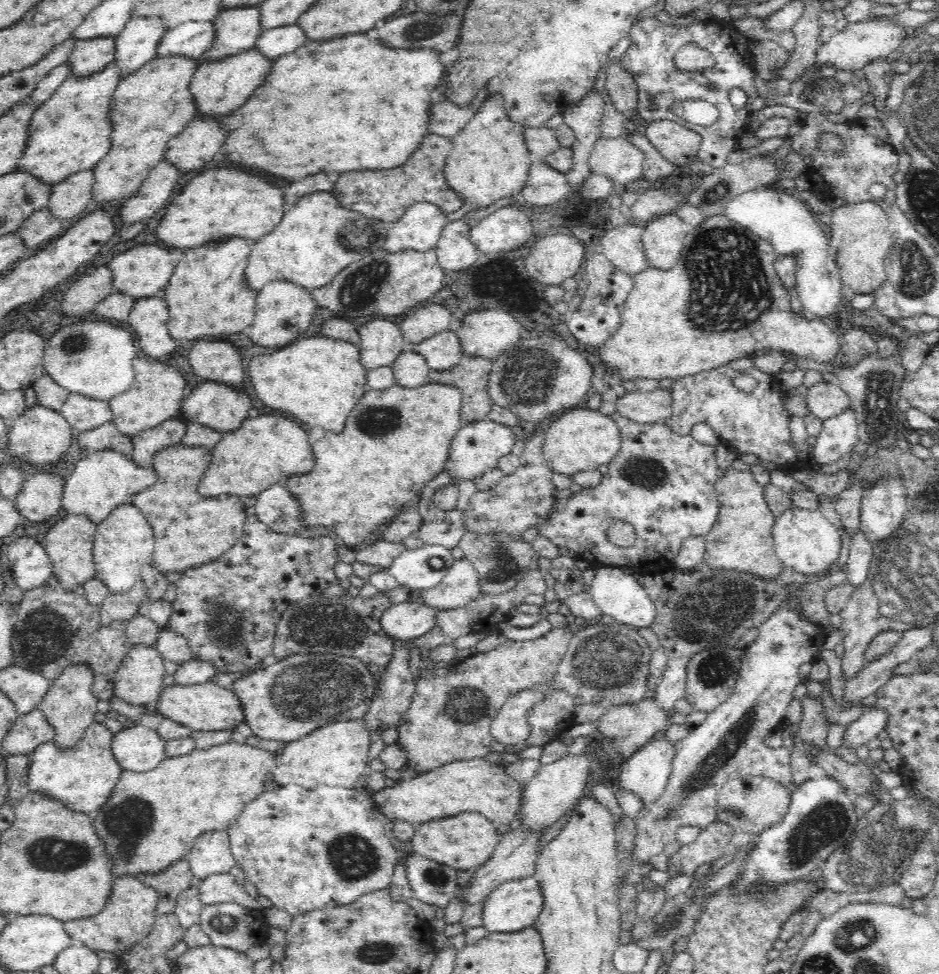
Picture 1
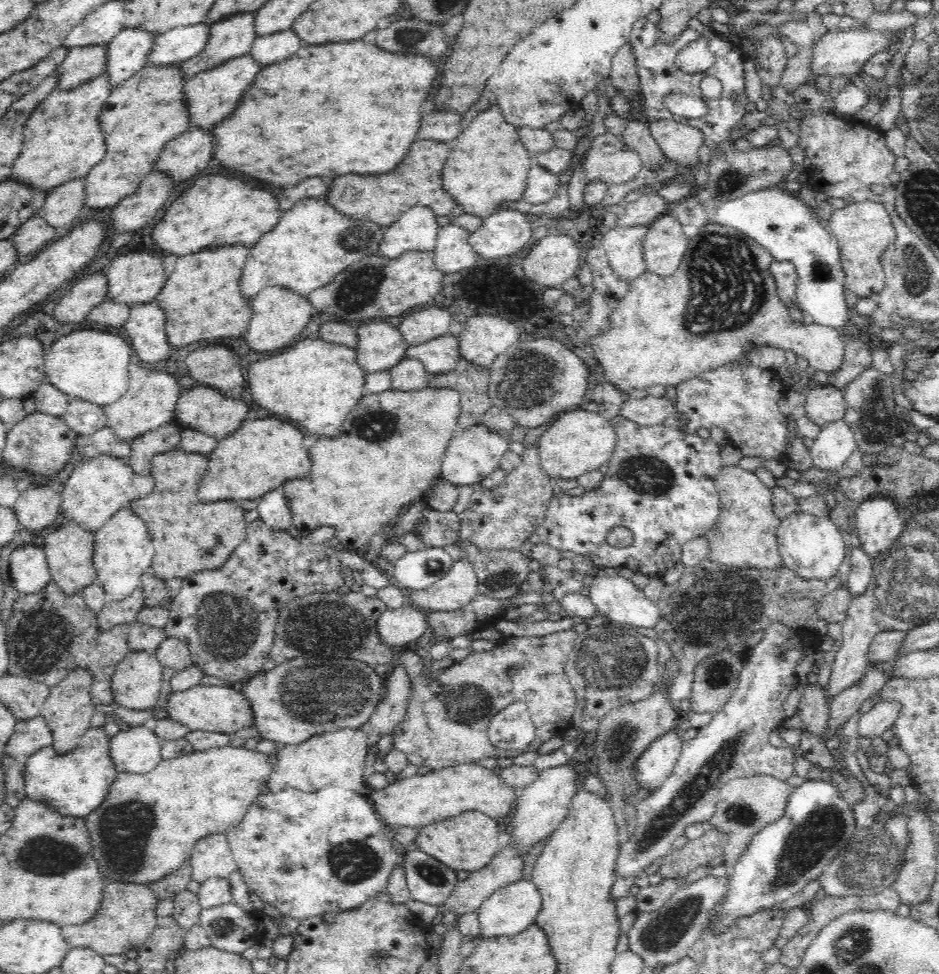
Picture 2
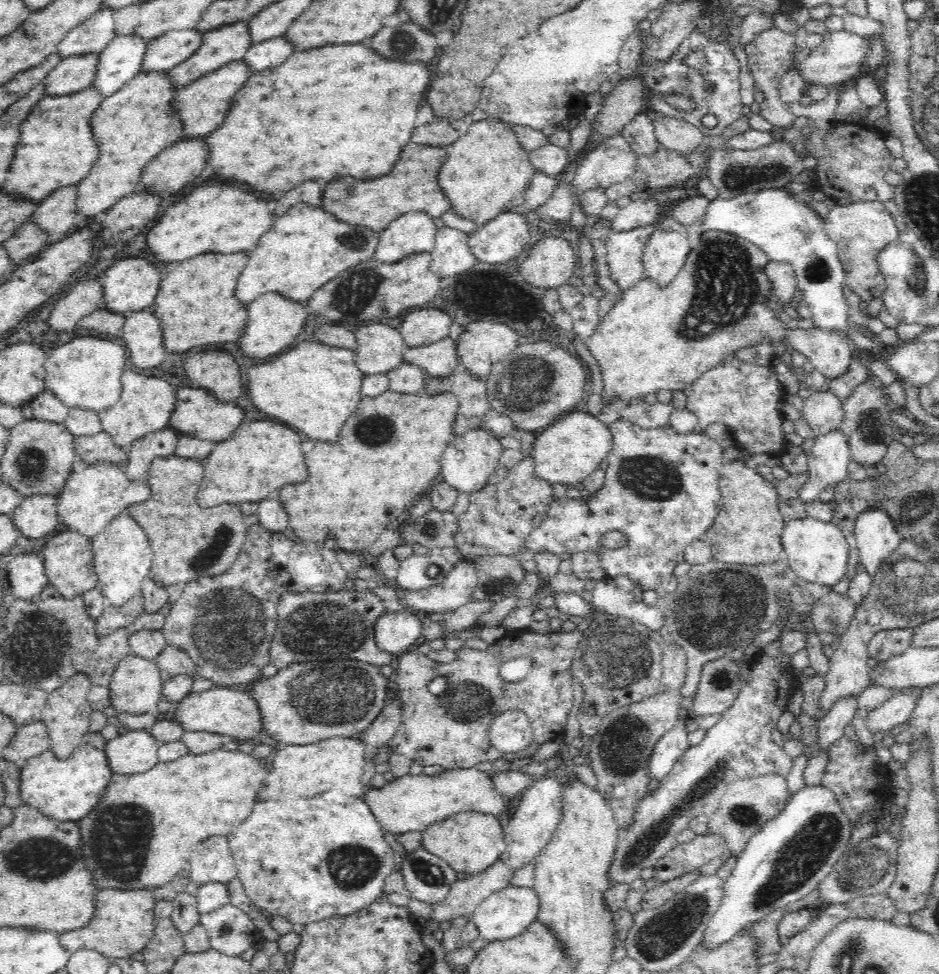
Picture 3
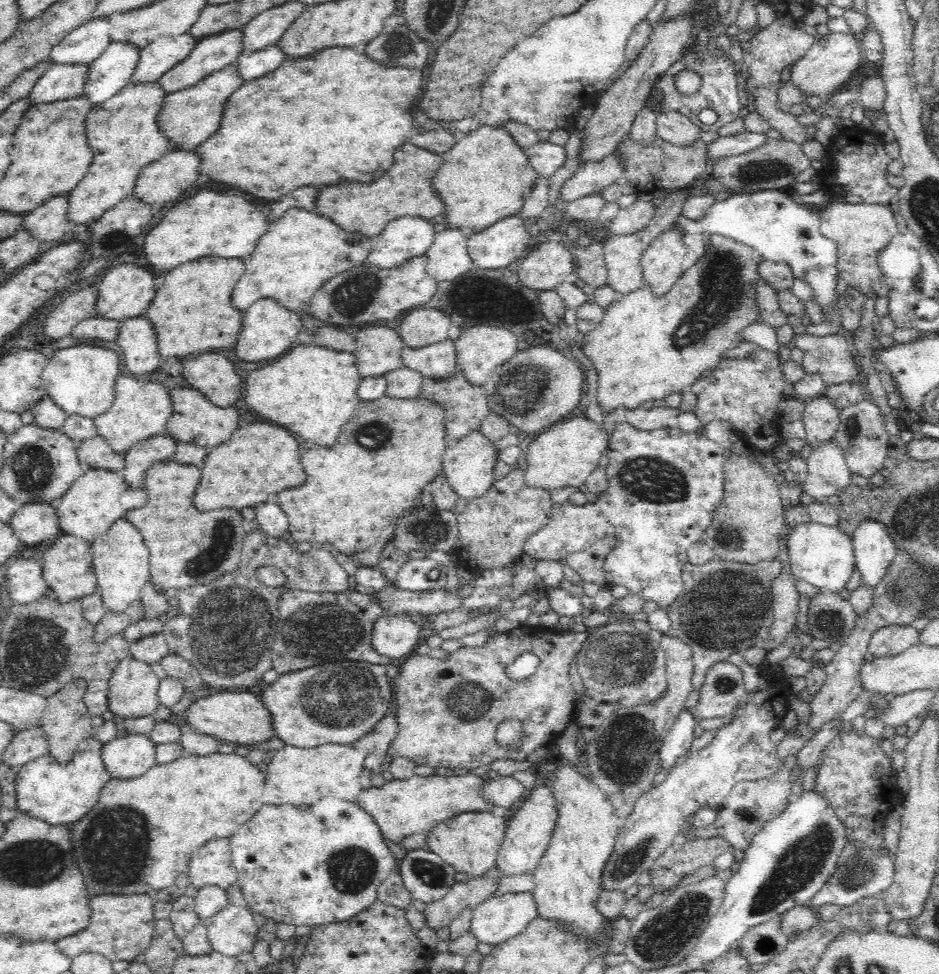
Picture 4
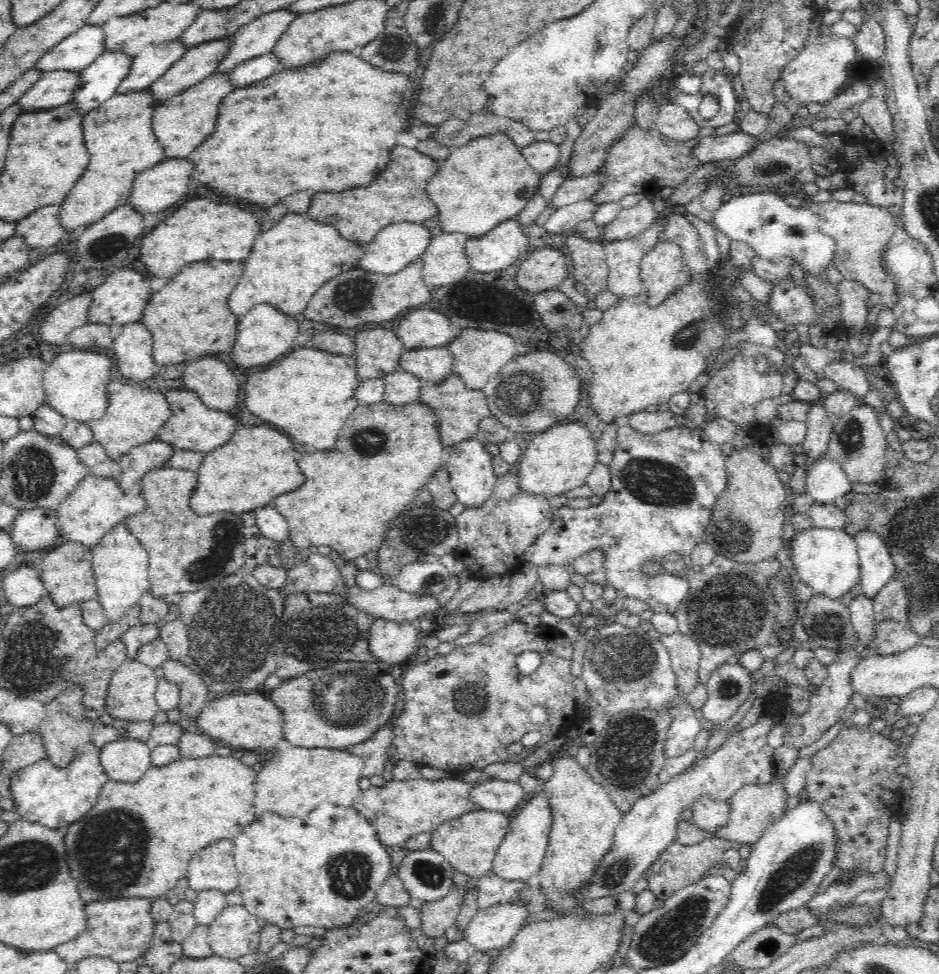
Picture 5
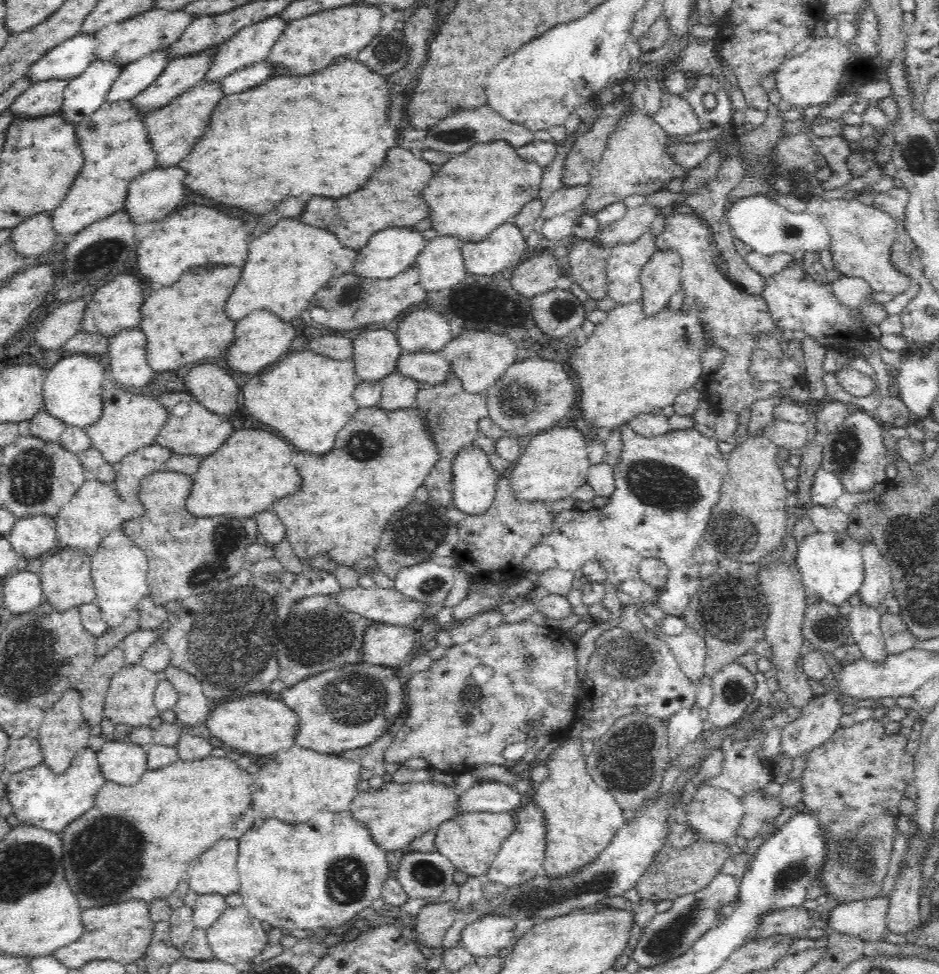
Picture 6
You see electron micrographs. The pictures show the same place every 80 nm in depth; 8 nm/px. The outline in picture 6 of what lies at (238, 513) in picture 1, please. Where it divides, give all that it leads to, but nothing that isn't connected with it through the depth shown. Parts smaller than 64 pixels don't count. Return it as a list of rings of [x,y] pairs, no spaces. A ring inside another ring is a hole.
[[[156,471],[142,479],[138,500],[143,504],[145,513],[140,518],[124,521],[122,532],[132,538],[136,546],[146,552],[150,570],[148,570],[148,584],[154,604],[165,606],[168,602],[184,602],[190,596],[198,596],[219,586],[238,574],[244,562],[248,546],[248,538],[243,520],[238,518],[194,518],[186,512],[184,502],[190,494],[193,483],[192,476],[177,472]]]

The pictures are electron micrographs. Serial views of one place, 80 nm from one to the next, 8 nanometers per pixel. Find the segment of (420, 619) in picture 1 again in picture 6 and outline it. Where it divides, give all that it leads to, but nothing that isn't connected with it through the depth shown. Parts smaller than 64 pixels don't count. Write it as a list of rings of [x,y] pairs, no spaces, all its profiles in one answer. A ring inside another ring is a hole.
[[[372,623],[363,636],[360,663],[398,668],[408,661],[417,636],[416,626]]]

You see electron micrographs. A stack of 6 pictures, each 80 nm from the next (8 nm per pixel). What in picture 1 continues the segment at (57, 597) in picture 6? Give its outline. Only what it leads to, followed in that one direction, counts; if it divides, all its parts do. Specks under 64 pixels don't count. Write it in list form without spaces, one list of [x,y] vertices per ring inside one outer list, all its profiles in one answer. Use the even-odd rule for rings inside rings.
[[[67,514],[51,526],[43,539],[43,548],[48,553],[53,566],[53,576],[58,579],[64,590],[76,590],[97,576],[93,561],[93,542],[96,524],[85,516]]]

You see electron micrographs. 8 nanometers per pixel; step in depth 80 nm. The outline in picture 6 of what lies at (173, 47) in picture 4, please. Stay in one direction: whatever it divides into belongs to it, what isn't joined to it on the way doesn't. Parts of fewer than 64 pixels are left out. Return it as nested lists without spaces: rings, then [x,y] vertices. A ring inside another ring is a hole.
[[[166,50],[154,52],[123,67],[117,79],[109,86],[105,102],[124,102],[142,94],[170,62],[165,57],[165,52]]]

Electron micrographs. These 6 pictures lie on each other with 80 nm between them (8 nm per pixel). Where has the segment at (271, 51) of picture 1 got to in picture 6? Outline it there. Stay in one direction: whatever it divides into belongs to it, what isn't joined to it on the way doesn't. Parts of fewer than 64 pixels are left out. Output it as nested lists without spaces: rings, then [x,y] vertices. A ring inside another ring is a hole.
[[[265,60],[258,62],[257,65],[248,66],[248,68],[237,70],[236,73],[230,74],[220,83],[221,93],[226,96],[248,92],[253,87],[262,84],[271,76],[271,68]]]

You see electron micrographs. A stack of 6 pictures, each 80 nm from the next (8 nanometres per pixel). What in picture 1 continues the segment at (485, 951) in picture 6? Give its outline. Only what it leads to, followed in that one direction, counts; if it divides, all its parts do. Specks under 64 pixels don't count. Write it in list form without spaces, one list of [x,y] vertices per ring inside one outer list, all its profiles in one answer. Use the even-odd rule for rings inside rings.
[[[533,876],[504,882],[490,893],[483,902],[482,925],[490,933],[518,933],[535,925],[543,909],[542,891]]]

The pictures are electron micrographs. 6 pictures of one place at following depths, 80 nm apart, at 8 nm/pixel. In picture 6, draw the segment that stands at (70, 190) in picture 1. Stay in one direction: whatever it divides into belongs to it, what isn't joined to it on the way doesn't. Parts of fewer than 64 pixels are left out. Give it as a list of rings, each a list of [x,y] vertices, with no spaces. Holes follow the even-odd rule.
[[[50,212],[34,214],[12,229],[9,241],[14,252],[31,264],[33,259],[50,250],[56,239]]]

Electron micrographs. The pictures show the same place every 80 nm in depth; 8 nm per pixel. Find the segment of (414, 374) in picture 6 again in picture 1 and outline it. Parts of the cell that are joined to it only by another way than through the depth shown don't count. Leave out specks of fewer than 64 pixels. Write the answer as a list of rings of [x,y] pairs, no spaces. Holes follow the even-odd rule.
[[[444,331],[432,336],[410,349],[427,362],[430,370],[450,370],[463,357],[459,336],[454,331]]]

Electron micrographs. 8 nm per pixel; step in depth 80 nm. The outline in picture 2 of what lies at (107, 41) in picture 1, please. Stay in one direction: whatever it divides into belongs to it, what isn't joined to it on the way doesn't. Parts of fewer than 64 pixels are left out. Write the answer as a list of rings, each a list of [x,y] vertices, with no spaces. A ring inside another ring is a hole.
[[[107,44],[71,48],[70,57],[65,57],[63,64],[48,65],[48,77],[58,69],[55,88],[58,90],[74,90],[93,78],[103,74],[106,64]]]

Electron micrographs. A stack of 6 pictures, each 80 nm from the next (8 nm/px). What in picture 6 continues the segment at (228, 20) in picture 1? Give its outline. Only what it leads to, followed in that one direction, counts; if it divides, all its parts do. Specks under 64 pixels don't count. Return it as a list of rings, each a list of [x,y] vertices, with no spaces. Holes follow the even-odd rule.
[[[208,50],[168,62],[162,74],[142,94],[131,100],[133,109],[142,117],[148,116],[150,112],[170,104],[178,95],[196,86],[205,78],[215,52]]]

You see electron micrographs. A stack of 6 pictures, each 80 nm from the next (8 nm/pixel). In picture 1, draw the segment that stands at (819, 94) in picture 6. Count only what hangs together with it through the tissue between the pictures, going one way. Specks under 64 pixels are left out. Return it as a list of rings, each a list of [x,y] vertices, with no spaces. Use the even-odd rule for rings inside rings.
[[[885,18],[848,23],[843,30],[826,33],[826,41],[817,48],[816,67],[821,69],[822,66],[832,66],[836,70],[856,72],[863,69],[870,61],[894,52],[907,41],[904,39],[905,36],[905,28],[900,28]]]

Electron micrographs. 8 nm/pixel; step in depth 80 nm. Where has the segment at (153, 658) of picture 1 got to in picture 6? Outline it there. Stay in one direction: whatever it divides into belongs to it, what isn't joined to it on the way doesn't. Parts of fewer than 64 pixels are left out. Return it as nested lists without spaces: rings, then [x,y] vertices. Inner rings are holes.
[[[124,665],[124,668],[115,675],[106,695],[104,717],[116,724],[127,724],[131,728],[149,726],[159,710],[153,701],[158,686],[156,674],[147,670],[144,665]]]

